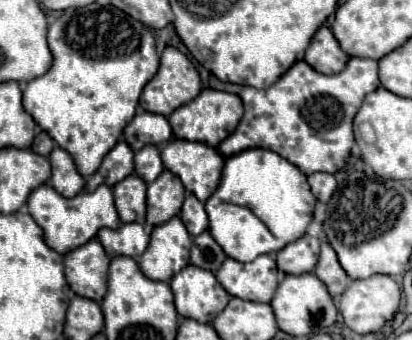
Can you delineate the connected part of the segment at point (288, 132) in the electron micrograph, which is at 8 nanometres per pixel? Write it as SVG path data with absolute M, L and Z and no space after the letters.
M350 58L342 72L330 76L318 74L300 60L266 90L238 86L210 76L210 88L238 94L246 106L242 122L230 138L218 144L218 152L228 158L248 148L266 148L282 154L282 158L298 166L306 176L314 172L336 174L348 162L354 146L352 120L362 106L364 96L378 86L378 62L368 58Z

